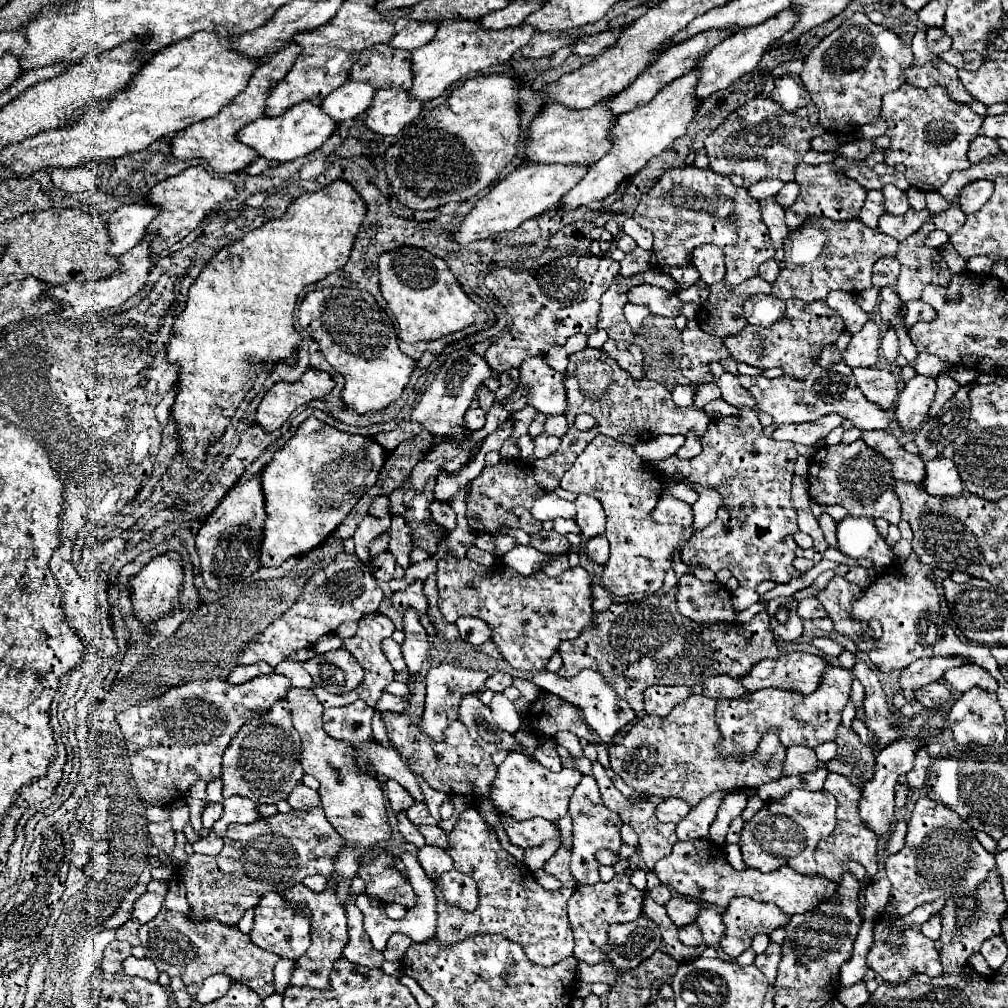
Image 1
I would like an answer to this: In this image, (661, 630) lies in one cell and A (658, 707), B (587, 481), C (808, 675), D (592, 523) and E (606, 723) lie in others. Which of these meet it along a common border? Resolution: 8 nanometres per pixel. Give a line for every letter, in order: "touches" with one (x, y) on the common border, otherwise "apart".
A: touches (661, 685)
B: touches (654, 593)
C: touches (759, 662)
D: apart
E: touches (603, 681)

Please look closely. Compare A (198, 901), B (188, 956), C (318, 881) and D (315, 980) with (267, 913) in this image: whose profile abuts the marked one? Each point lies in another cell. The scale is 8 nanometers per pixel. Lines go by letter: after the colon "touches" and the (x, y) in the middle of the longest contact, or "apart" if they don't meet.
A: touches (267, 892)
B: touches (262, 947)
C: apart
D: touches (309, 920)

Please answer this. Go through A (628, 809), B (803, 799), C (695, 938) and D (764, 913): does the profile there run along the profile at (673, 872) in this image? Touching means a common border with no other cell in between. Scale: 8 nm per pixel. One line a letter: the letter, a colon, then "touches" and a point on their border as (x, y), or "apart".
A: touches (664, 857)
B: touches (779, 868)
C: apart
D: touches (760, 901)

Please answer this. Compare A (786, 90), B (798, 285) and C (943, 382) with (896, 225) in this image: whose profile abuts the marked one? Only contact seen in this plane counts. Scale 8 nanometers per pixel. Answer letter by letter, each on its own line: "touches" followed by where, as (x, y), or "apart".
A: apart
B: touches (889, 235)
C: apart

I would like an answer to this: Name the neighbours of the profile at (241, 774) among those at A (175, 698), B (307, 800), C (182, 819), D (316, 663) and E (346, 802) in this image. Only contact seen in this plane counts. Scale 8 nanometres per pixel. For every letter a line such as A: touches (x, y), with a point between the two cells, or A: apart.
A: touches (240, 728)
B: touches (292, 790)
C: apart
D: apart
E: touches (298, 734)

